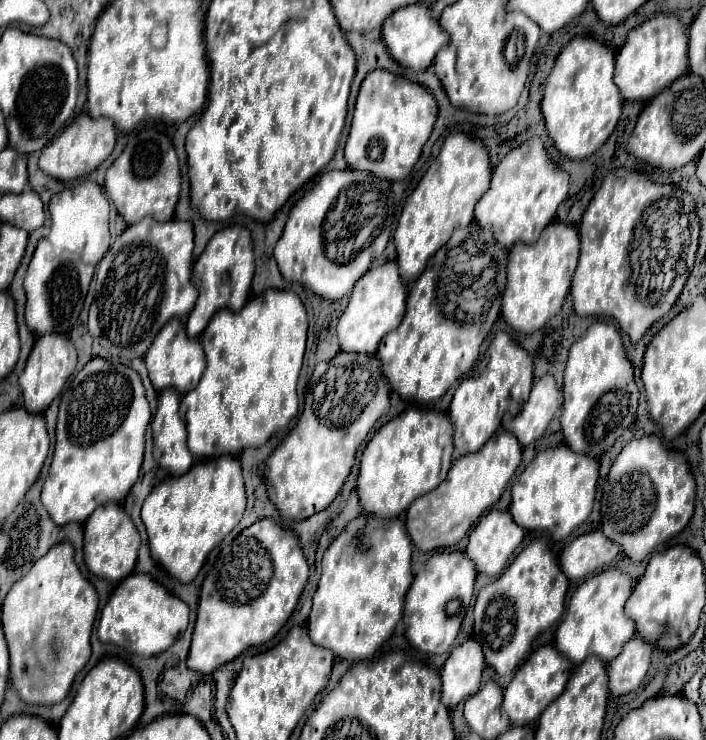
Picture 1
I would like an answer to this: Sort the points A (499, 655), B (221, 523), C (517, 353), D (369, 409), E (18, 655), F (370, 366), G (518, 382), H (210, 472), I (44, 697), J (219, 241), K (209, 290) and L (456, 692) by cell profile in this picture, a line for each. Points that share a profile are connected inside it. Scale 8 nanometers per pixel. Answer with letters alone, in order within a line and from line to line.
A
B H
C G
D F
E I
J K
L

